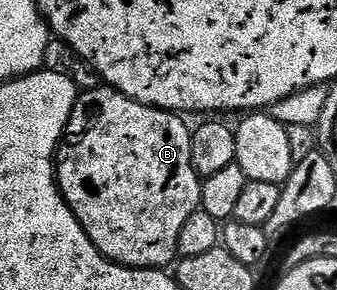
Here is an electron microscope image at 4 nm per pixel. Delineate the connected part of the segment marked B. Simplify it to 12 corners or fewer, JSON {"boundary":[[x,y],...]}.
{"boundary":[[79,96],[56,181],[125,267],[178,259],[202,177],[179,114]]}

